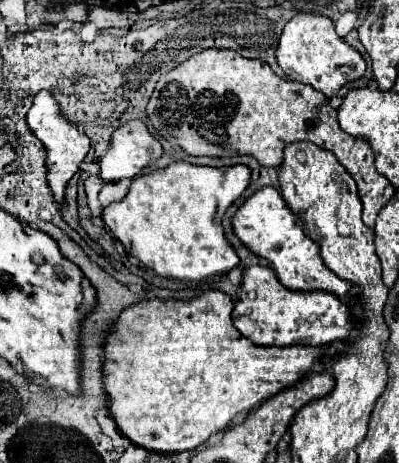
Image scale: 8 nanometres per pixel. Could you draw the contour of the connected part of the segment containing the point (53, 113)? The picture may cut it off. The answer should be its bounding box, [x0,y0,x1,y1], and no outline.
[27,91,91,209]

